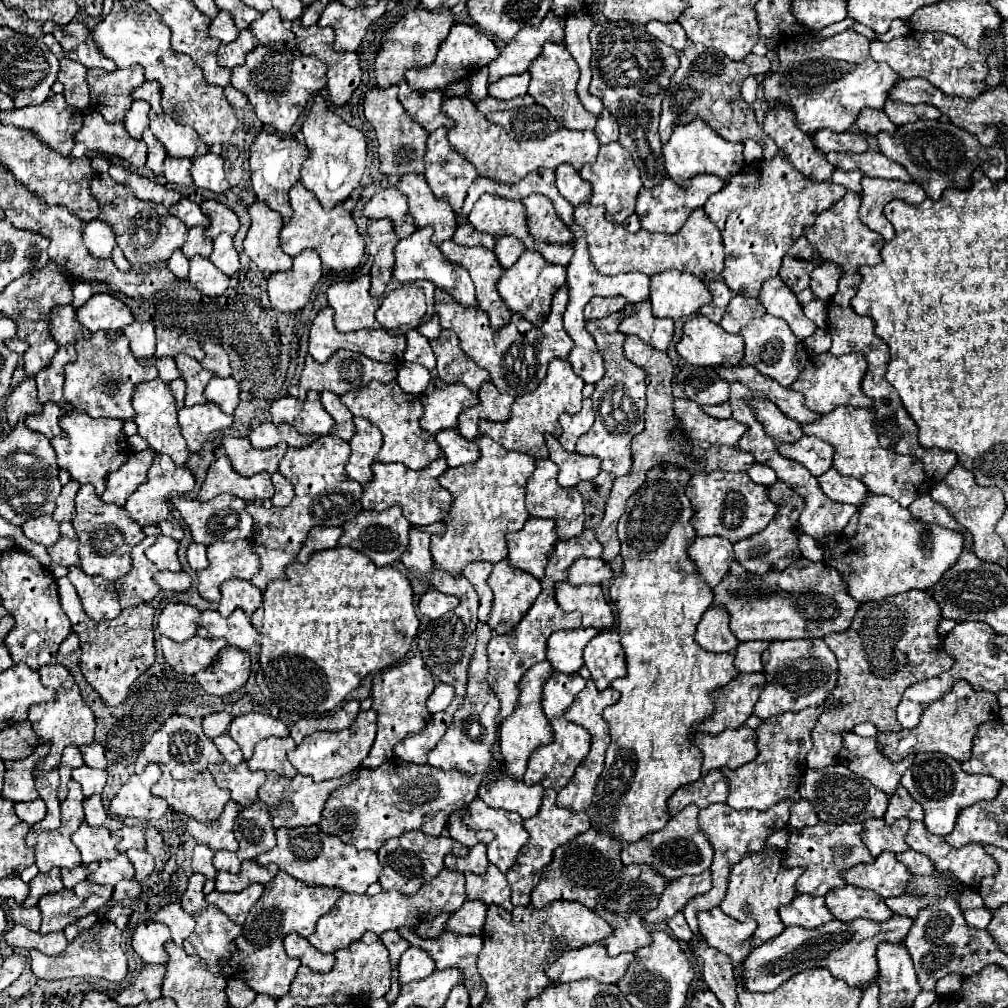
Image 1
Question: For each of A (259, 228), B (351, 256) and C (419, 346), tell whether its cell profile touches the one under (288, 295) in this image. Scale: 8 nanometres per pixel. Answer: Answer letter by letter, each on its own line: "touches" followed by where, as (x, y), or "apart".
A: touches (283, 270)
B: touches (316, 253)
C: apart

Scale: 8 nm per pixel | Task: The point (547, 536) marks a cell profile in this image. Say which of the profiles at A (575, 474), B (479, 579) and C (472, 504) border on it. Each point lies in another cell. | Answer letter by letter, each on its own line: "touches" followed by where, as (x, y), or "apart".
A: apart
B: apart
C: touches (514, 532)

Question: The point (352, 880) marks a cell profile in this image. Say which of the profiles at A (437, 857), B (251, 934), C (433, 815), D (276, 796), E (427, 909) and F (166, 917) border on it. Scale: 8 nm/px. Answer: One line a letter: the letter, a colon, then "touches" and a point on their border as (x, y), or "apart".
A: touches (381, 865)
B: touches (310, 884)
C: touches (343, 842)
D: touches (295, 826)
E: touches (354, 892)
F: apart

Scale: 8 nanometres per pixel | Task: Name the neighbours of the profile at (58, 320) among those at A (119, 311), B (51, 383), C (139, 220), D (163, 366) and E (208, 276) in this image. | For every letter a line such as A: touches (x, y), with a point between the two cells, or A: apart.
A: touches (79, 321)
B: touches (66, 344)
C: apart
D: apart
E: apart

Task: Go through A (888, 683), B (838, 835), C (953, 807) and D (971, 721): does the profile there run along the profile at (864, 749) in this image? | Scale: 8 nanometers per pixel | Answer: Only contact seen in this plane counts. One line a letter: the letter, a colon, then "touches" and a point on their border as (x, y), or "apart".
A: touches (842, 744)
B: apart
C: touches (907, 769)
D: touches (882, 751)

